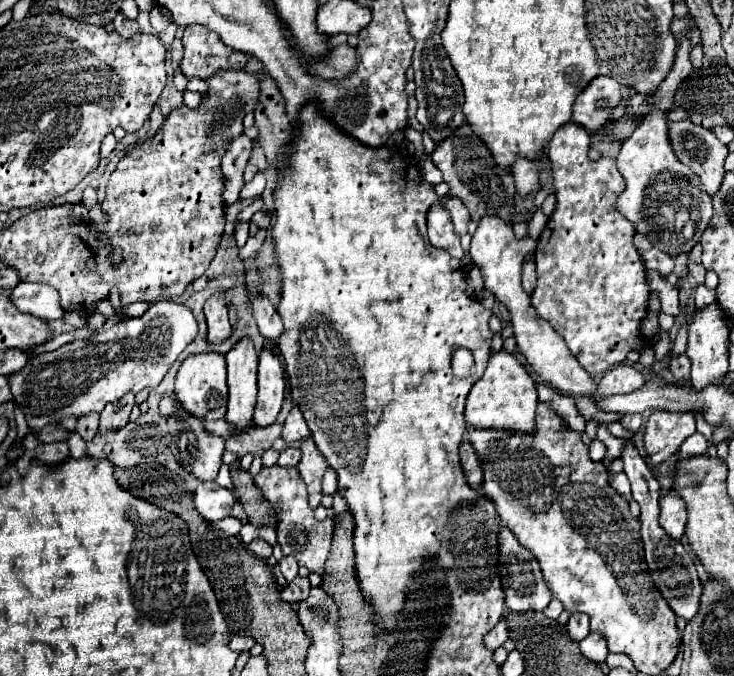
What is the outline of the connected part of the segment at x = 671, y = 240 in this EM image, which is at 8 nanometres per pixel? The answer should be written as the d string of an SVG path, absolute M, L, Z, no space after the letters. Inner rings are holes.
M655 110L643 118L633 136L623 142L617 156L617 166L627 182L625 192L617 200L617 208L623 212L623 216L629 216L637 232L645 234L655 246L661 246L661 252L669 256L689 254L691 248L701 240L701 234L681 230L687 222L697 226L699 220L705 220L705 214L711 214L711 198L705 192L699 176L675 156L669 142L665 112Z

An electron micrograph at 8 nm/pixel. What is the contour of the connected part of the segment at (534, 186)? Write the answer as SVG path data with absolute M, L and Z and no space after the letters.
M517 158L517 162L511 168L513 178L515 178L515 186L517 186L517 194L527 198L529 194L539 190L539 172L535 168L533 162L525 160L525 158Z

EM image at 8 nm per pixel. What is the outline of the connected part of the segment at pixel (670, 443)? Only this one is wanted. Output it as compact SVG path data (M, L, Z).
M659 412L649 416L645 430L645 448L649 454L649 466L661 464L671 454L679 452L685 438L695 432L693 412Z

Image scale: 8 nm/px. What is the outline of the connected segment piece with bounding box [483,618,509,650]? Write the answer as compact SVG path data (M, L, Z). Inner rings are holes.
M503 618L493 630L489 630L489 632L485 634L483 642L485 642L485 646L487 646L489 650L497 650L499 646L505 644L507 638L509 638L509 634L507 634L507 622L505 622L505 618Z

